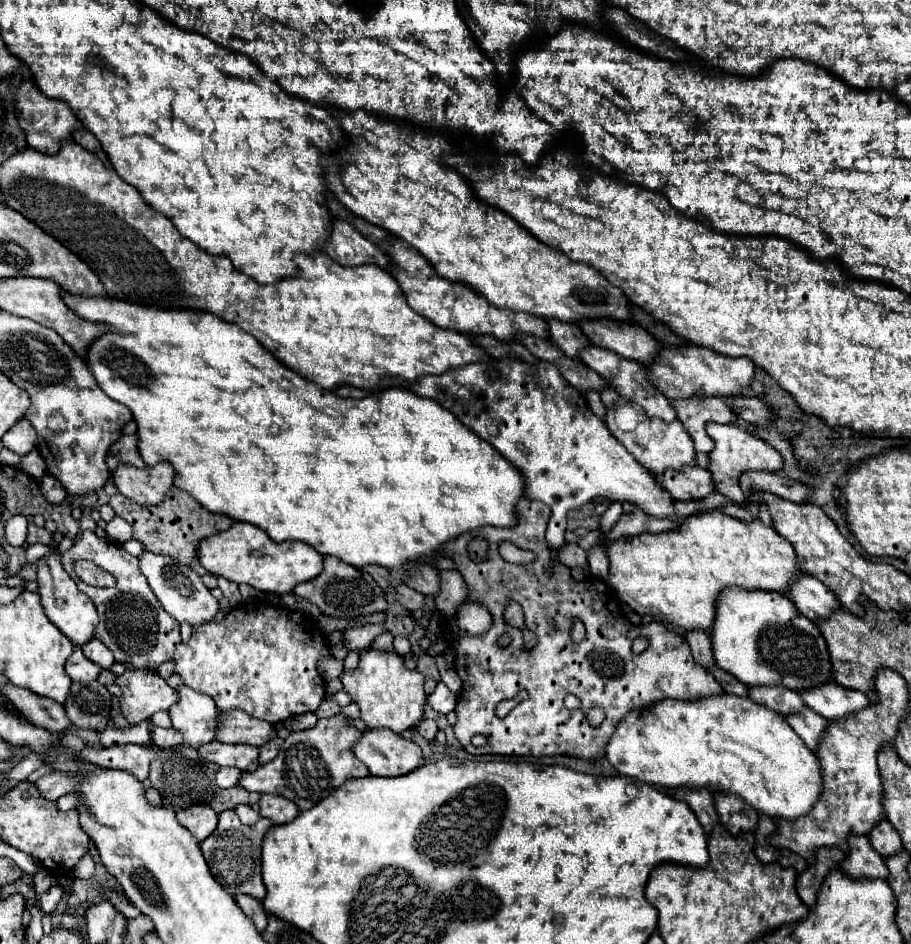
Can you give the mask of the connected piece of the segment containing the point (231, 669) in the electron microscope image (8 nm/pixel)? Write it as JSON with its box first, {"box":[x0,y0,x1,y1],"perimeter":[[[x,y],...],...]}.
{"box":[174,607,330,723],"perimeter":[[[238,607],[232,609],[222,621],[208,621],[204,625],[196,625],[188,643],[180,643],[174,651],[174,673],[182,677],[182,681],[210,695],[220,711],[226,709],[242,709],[252,717],[258,717],[268,723],[282,723],[292,715],[302,715],[316,711],[325,699],[324,679],[316,671],[316,663],[320,657],[330,655],[330,647],[326,645],[322,633],[314,623],[310,623],[302,613],[286,609],[286,607]]]}

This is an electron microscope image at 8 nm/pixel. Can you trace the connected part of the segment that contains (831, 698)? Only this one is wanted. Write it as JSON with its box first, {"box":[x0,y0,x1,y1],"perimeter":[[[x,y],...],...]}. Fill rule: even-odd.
{"box":[800,681,870,719],"perimeter":[[[834,681],[826,683],[826,685],[802,689],[800,697],[810,709],[814,709],[818,715],[822,715],[826,719],[838,719],[838,717],[856,713],[858,709],[864,709],[866,705],[870,705],[870,701],[864,693],[846,689]]]}

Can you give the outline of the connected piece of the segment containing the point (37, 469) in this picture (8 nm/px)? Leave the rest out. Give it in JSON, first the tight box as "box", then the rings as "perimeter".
{"box":[20,451,46,479],"perimeter":[[[30,451],[28,455],[22,457],[22,463],[20,463],[20,469],[24,473],[28,473],[30,477],[34,479],[40,479],[44,473],[46,473],[46,465],[44,465],[44,459],[40,457],[38,451]]]}

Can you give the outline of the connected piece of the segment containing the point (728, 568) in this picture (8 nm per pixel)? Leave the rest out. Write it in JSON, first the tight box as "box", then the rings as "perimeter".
{"box":[606,509,800,631],"perimeter":[[[720,509],[690,515],[676,531],[664,531],[656,535],[642,533],[636,537],[622,537],[610,541],[606,545],[606,553],[610,561],[608,583],[618,593],[618,597],[638,615],[654,615],[654,619],[672,623],[674,627],[682,627],[684,631],[696,627],[704,631],[710,629],[714,621],[714,601],[718,593],[728,585],[784,593],[788,583],[800,575],[798,561],[794,561],[794,549],[790,549],[790,543],[778,537],[778,533],[772,527],[764,525],[760,519],[734,519]]]}

